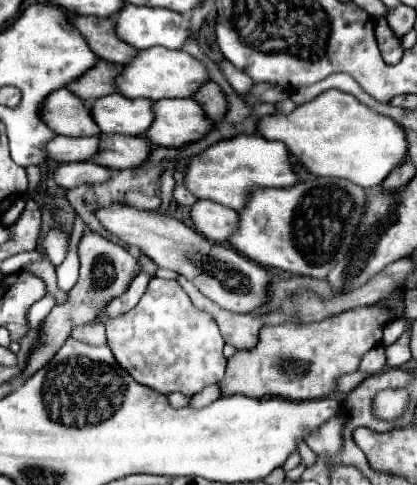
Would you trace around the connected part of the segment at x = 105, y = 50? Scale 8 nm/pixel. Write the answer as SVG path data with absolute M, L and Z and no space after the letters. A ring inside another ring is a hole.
M73 16L71 24L79 34L83 34L85 42L89 42L89 48L107 62L115 64L127 64L137 50L125 42L121 42L115 36L115 24L111 18L95 18L95 16ZM125 60L125 62L119 62Z

